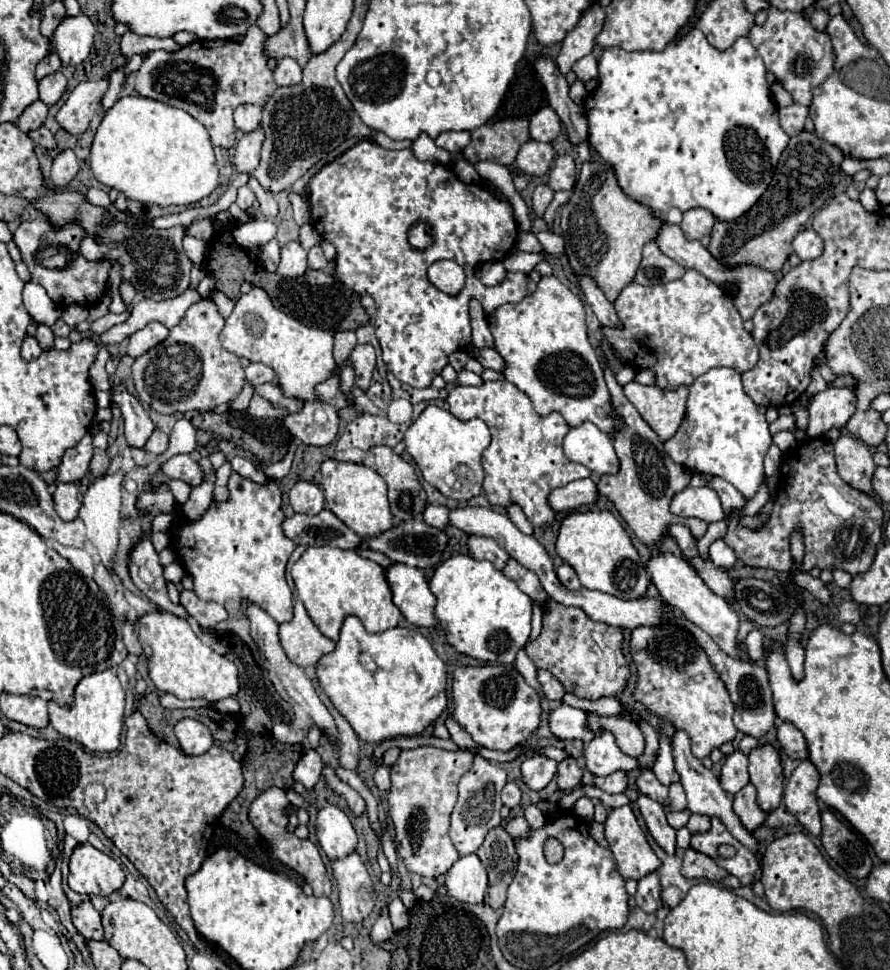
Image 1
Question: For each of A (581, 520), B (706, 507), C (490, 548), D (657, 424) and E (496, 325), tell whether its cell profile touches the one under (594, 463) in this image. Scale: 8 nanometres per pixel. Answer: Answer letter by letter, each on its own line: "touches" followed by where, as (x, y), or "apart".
A: apart
B: apart
C: apart
D: apart
E: touches (594, 425)

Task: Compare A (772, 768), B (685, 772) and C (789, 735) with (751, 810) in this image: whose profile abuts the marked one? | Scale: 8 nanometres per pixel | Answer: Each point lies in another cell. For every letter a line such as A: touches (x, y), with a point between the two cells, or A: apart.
A: touches (756, 798)
B: touches (739, 817)
C: apart

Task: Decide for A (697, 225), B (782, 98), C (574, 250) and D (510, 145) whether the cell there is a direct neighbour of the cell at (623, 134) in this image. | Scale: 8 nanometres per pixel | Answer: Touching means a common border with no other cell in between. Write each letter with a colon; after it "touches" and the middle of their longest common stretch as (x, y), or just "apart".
A: touches (704, 209)
B: touches (771, 97)
C: touches (624, 191)
D: apart

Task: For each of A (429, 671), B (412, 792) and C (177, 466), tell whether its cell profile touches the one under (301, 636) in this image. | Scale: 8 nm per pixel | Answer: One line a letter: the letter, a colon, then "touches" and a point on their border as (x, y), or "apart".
A: touches (324, 654)
B: apart
C: apart

